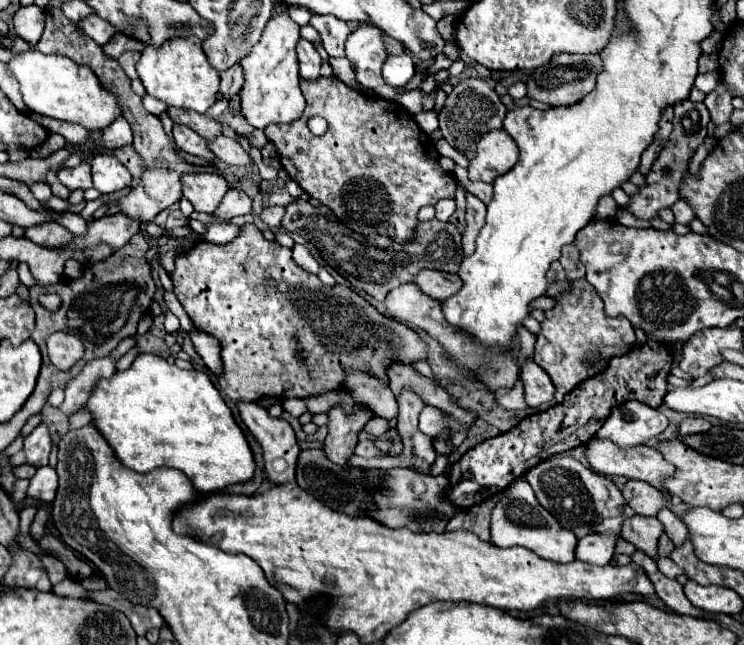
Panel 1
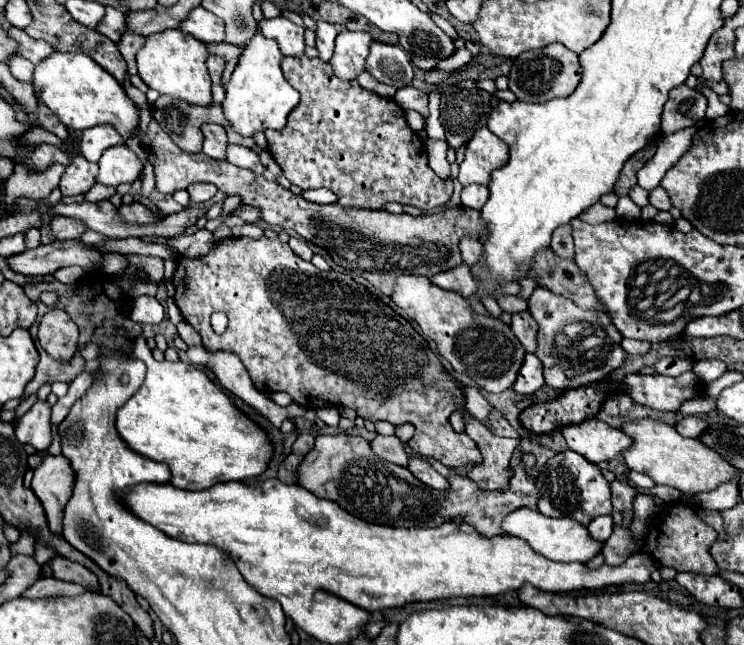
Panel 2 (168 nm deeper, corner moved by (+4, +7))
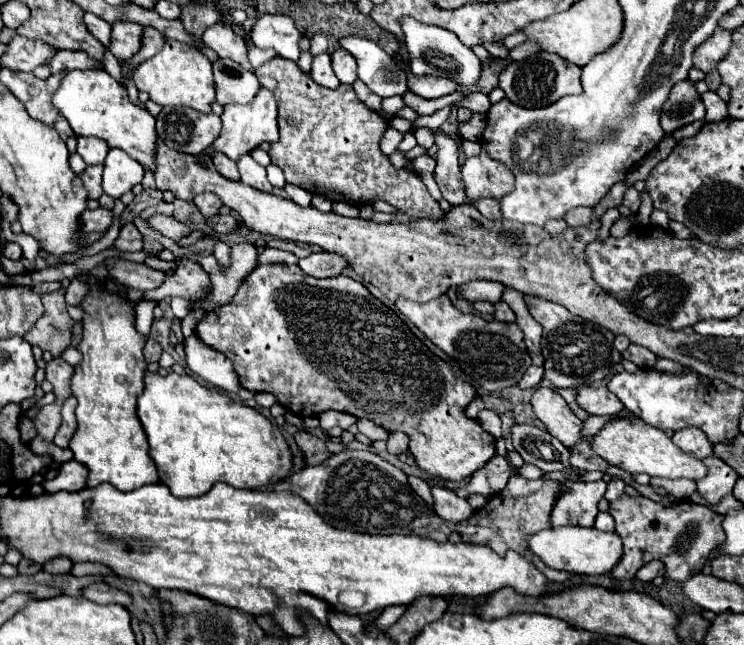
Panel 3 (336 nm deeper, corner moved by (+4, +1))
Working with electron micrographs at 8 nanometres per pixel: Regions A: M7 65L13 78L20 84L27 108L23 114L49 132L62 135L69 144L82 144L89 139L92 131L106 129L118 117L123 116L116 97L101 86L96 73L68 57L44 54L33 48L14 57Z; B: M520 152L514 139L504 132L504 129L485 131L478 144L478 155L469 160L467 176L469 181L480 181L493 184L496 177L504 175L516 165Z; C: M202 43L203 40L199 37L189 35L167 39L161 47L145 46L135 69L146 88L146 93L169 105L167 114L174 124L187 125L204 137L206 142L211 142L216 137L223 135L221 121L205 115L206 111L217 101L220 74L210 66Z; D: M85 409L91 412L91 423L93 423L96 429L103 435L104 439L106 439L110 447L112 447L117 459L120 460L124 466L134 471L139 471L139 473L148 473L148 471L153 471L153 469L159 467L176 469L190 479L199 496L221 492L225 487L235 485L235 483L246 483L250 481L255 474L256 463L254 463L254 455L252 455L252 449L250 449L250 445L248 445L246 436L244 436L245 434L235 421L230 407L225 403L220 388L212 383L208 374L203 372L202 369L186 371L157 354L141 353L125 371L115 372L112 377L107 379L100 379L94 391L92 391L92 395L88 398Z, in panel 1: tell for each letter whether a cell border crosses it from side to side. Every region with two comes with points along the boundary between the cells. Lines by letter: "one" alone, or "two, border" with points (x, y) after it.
A: two, border (27, 110), (52, 116), (56, 119), (78, 123), (89, 133)
B: one
C: two, border (169, 106), (187, 108), (204, 114)
D: one

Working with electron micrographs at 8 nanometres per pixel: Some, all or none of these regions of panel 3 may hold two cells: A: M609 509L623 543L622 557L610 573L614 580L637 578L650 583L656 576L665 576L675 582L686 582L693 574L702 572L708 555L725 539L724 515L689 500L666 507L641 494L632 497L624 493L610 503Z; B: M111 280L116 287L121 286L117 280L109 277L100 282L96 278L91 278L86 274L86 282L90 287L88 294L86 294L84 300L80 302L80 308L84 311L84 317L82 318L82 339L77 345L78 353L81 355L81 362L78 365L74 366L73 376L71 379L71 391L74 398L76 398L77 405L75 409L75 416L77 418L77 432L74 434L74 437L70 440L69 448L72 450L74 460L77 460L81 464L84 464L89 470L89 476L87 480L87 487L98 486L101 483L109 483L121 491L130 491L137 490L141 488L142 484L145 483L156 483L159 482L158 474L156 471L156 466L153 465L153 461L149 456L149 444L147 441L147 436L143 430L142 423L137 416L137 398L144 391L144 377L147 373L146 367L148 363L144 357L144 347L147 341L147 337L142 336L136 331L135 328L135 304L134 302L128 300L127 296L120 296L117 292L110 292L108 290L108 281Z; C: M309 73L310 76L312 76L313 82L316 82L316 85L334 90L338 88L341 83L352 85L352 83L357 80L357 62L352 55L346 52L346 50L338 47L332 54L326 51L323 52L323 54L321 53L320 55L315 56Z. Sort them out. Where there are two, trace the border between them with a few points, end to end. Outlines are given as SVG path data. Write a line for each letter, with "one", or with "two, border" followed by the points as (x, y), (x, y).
A: two, border (665, 575), (665, 566), (657, 558), (648, 561), (635, 574), (635, 577)
B: one
C: two, border (330, 54), (332, 72), (340, 83)

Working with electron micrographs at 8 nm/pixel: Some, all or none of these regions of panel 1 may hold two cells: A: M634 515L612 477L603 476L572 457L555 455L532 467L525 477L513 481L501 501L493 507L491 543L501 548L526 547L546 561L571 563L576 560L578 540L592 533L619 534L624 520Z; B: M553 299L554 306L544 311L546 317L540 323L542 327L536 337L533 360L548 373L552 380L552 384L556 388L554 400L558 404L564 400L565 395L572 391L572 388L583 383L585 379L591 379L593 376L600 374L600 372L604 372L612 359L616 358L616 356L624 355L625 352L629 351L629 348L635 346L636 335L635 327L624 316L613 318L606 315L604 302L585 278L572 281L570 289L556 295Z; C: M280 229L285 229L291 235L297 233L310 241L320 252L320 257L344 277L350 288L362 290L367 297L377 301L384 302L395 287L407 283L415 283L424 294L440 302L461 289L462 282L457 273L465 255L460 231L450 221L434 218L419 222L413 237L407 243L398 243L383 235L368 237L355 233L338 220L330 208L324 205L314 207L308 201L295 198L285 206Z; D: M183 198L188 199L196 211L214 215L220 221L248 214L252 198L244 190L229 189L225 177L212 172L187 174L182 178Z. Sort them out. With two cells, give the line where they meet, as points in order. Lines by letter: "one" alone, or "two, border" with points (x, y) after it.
A: two, border (523, 477), (531, 487), (533, 495), (539, 503), (560, 524), (568, 528), (579, 539)
B: one
C: two, border (456, 274), (424, 268), (412, 279), (413, 282)
D: two, border (229, 189), (219, 202), (210, 213)

